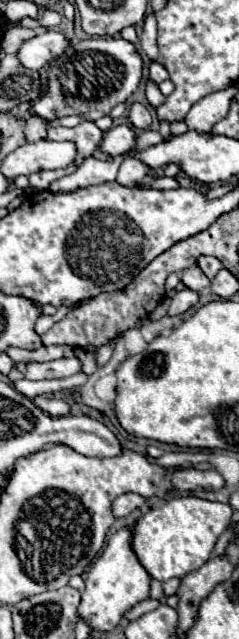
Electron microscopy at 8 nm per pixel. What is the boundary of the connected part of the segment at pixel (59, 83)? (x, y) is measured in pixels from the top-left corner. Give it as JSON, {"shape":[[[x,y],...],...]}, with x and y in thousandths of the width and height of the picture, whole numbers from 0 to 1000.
{"shape":[[[406,58],[297,70],[247,92],[205,102],[205,142],[130,174],[180,186],[255,186],[272,180],[347,180],[364,189],[406,189],[565,146],[598,117],[598,92],[573,74],[506,58]]]}

